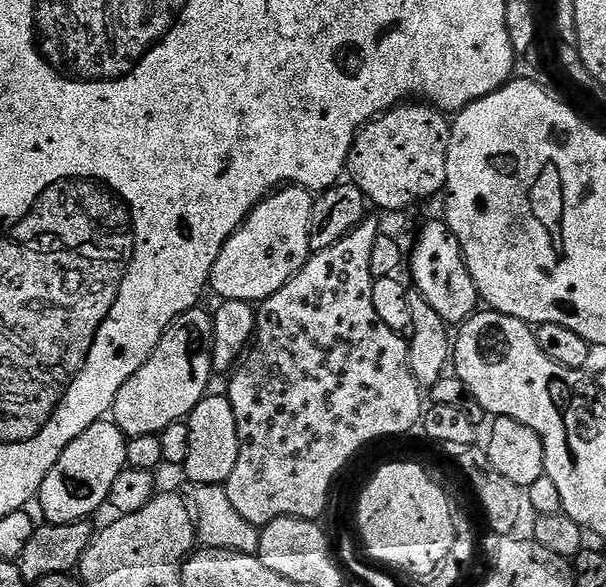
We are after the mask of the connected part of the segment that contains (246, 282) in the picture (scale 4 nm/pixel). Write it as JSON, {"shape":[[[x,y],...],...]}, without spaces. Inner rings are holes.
{"shape":[[[299,185],[280,187],[274,193],[263,198],[263,202],[256,207],[241,223],[241,227],[221,247],[221,255],[217,255],[217,263],[211,268],[209,282],[210,292],[215,292],[223,301],[249,301],[262,303],[266,297],[272,297],[311,256],[309,247],[309,215],[313,215],[313,203],[315,197],[308,190]]]}

